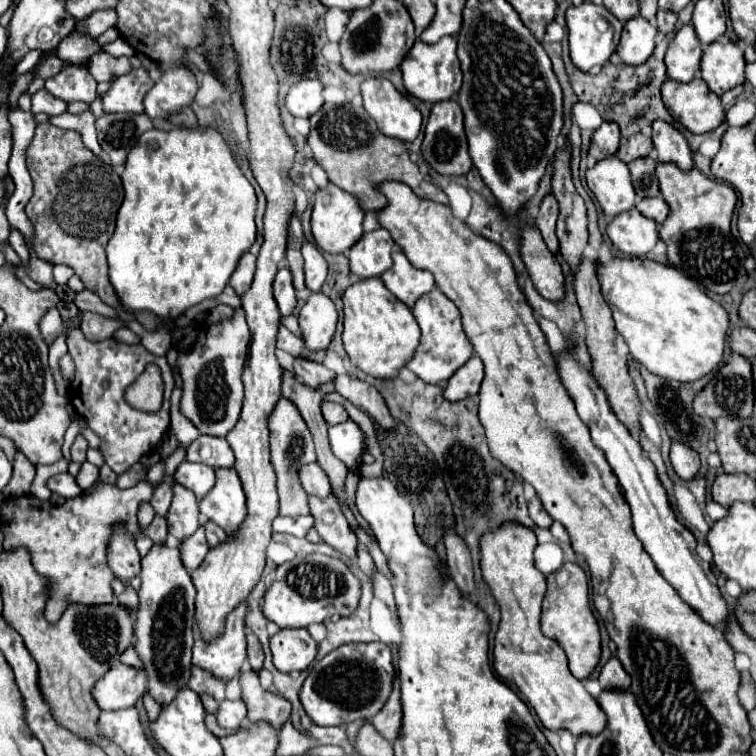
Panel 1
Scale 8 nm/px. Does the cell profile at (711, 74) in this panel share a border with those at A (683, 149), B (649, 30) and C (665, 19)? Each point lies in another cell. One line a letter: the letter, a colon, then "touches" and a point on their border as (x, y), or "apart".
A: apart
B: apart
C: apart

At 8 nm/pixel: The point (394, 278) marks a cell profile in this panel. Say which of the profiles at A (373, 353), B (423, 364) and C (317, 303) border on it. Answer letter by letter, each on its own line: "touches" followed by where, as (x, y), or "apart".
A: touches (393, 294)
B: touches (421, 295)
C: apart

